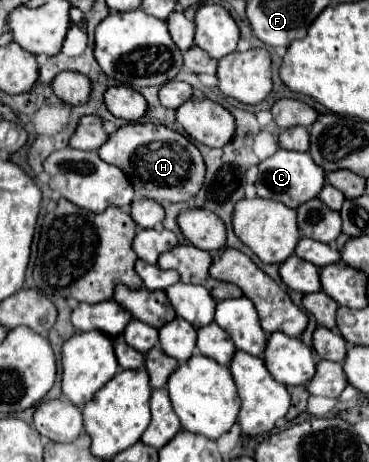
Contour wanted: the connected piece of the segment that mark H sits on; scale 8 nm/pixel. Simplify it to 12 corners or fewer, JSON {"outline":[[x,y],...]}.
{"outline":[[131,122],[97,150],[143,198],[191,200],[197,146],[165,124]]}

